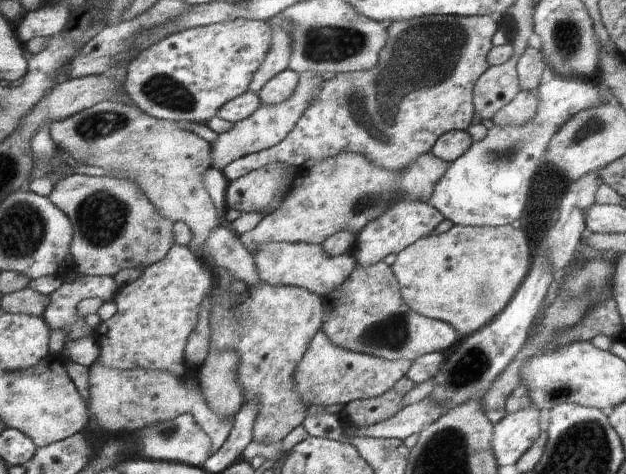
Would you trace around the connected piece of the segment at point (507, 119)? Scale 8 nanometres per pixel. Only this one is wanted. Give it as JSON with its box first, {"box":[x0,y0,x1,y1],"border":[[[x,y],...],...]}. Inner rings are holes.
{"box":[492,91,538,127],"border":[[[520,91],[508,105],[504,105],[502,109],[498,109],[492,115],[492,122],[498,127],[506,127],[506,125],[522,125],[526,121],[530,121],[536,115],[536,107],[538,107],[538,95],[535,91]]]}

